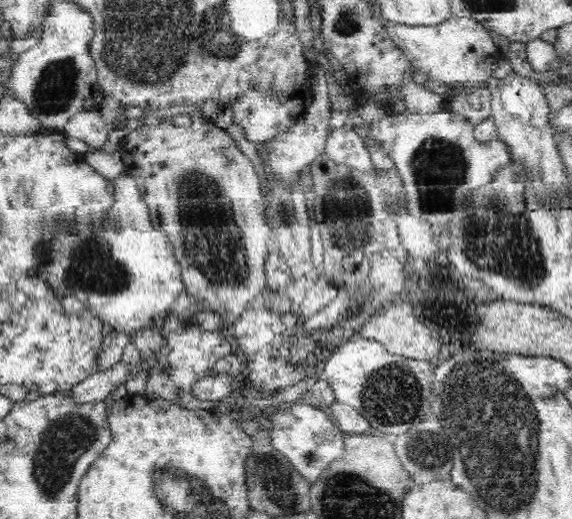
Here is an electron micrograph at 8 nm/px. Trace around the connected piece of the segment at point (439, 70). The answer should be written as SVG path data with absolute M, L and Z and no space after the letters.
M449 16L443 23L433 26L409 26L381 17L388 37L397 48L406 53L411 67L423 72L428 79L439 81L450 88L468 88L463 93L485 88L494 67L504 58L495 45L489 29L483 23L467 16Z

